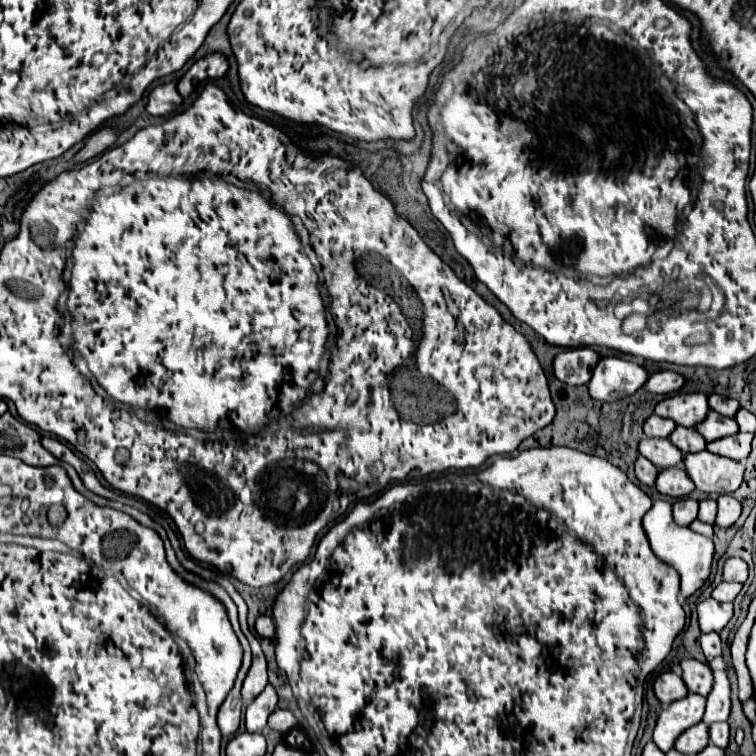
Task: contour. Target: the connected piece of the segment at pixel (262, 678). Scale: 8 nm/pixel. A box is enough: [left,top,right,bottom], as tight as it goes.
[220,578,268,702]

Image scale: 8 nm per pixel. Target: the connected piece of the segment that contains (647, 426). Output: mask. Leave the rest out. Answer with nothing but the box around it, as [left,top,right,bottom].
[644,414,674,438]

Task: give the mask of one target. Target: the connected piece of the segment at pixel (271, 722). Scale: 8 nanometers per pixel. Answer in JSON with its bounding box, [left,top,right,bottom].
[268,708,296,732]

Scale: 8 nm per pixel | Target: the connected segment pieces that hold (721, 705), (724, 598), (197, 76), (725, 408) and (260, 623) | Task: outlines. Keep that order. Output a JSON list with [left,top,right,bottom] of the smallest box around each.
[[704,670,730,724],[712,582,742,602],[178,52,230,98],[708,394,740,416],[256,616,274,638]]

